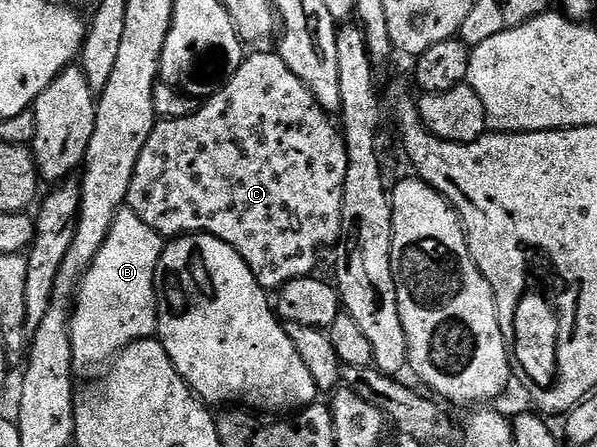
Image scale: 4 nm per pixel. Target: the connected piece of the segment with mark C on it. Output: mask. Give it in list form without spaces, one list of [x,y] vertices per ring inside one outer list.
[[[249,53],[244,61],[240,63],[238,72],[229,82],[219,87],[190,116],[182,120],[157,121],[155,128],[150,132],[150,140],[146,140],[146,148],[138,156],[138,164],[134,168],[134,176],[130,180],[130,192],[126,203],[127,209],[133,210],[142,220],[142,224],[150,224],[154,232],[158,232],[160,237],[171,240],[180,237],[182,234],[208,234],[212,238],[222,240],[246,260],[246,264],[254,272],[258,284],[269,292],[278,292],[290,280],[307,278],[313,273],[316,261],[320,258],[320,253],[327,246],[335,247],[340,240],[340,229],[342,228],[342,196],[344,195],[344,181],[346,180],[346,144],[341,127],[330,119],[329,111],[323,110],[318,104],[318,100],[286,68],[286,60],[280,58],[279,53],[272,54],[252,54]]]

